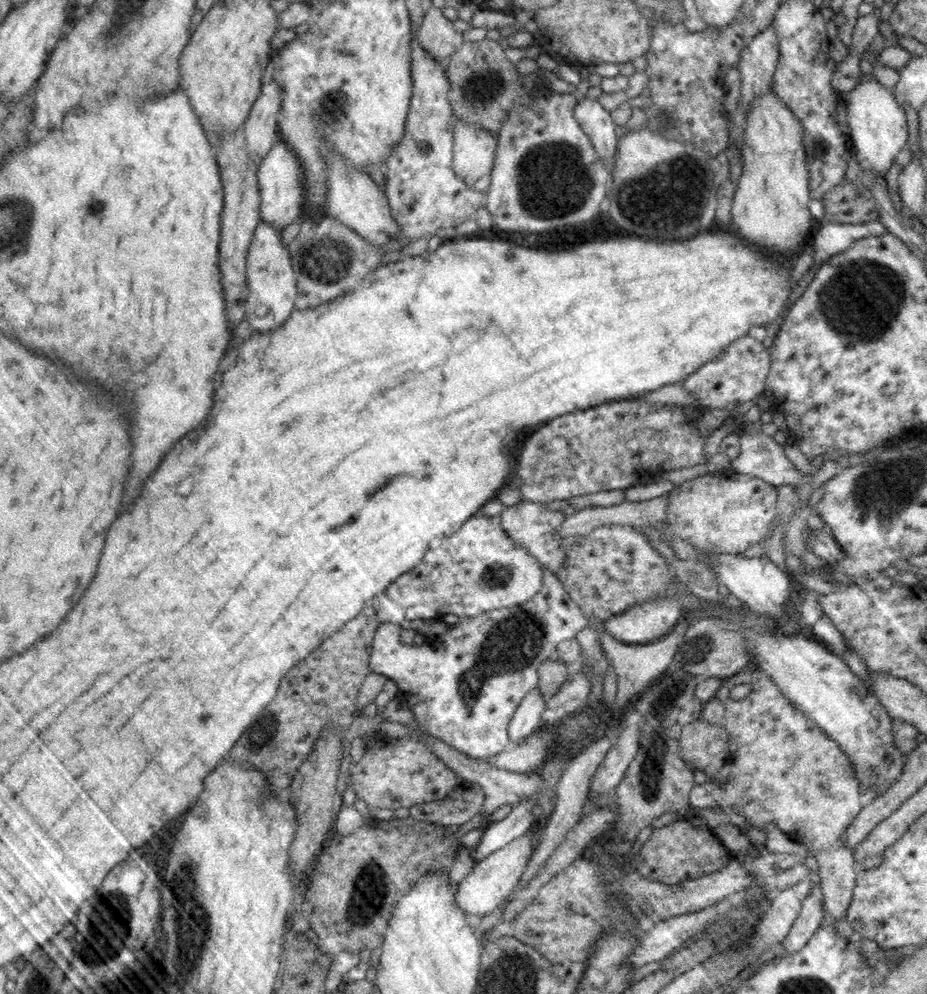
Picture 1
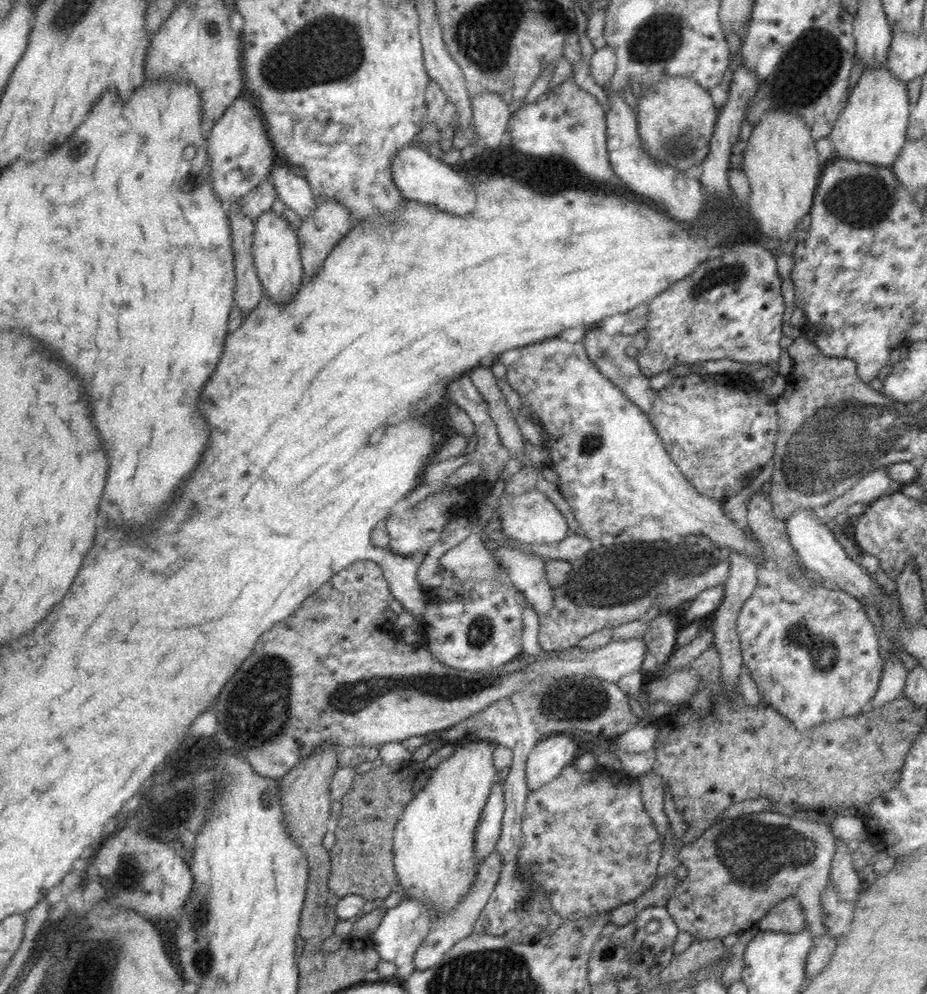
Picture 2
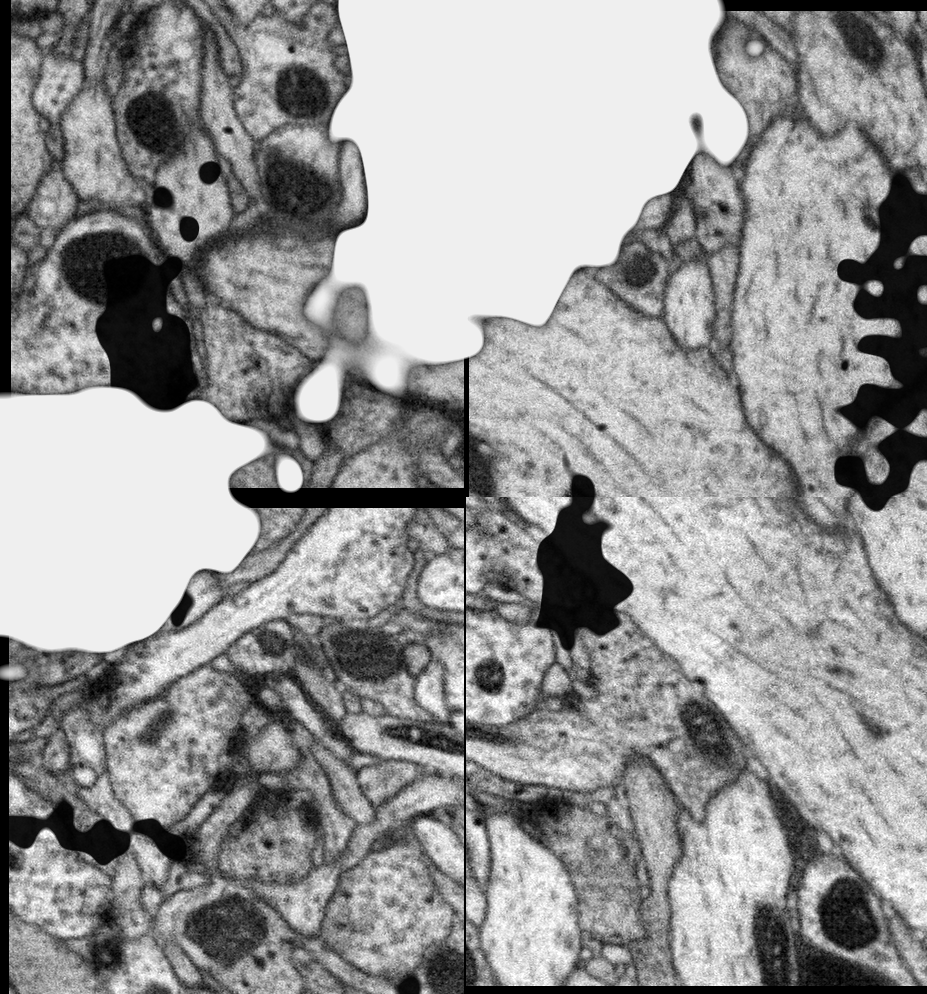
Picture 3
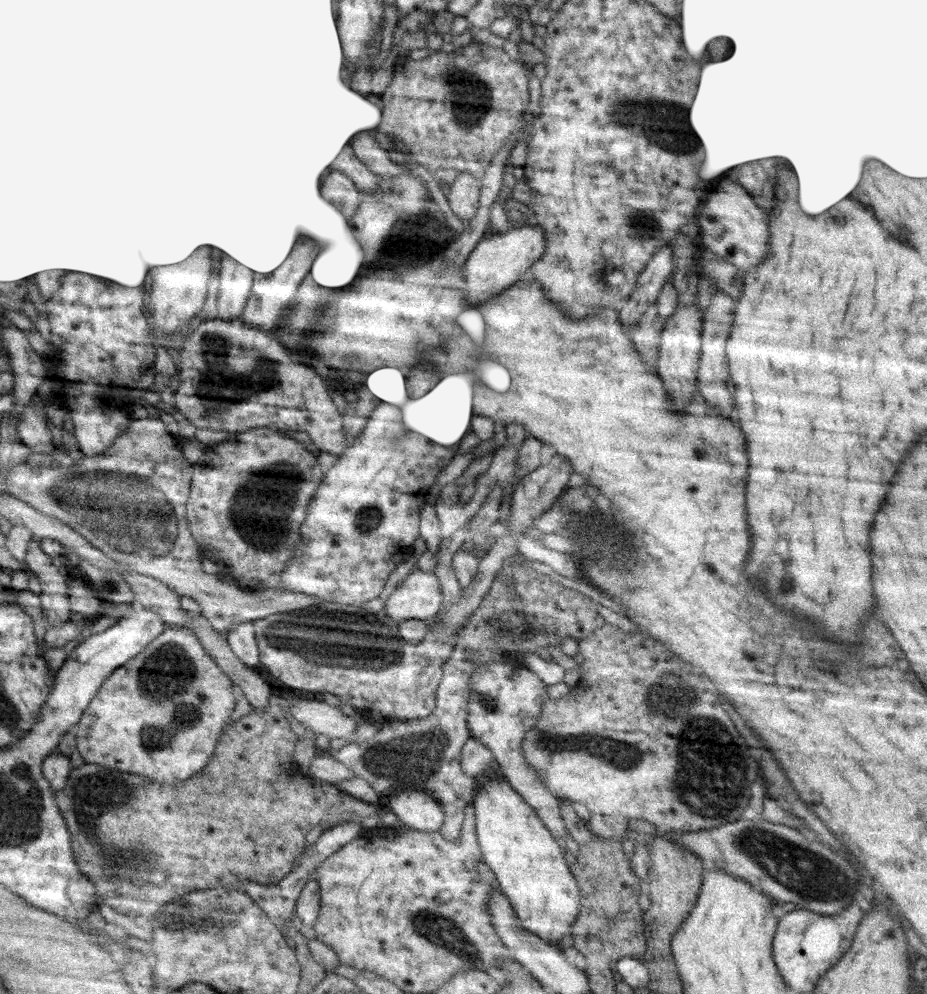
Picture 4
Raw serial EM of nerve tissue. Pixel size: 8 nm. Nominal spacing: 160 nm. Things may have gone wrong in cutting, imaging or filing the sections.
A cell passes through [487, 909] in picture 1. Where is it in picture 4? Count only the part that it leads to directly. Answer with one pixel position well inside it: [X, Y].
[417, 810]

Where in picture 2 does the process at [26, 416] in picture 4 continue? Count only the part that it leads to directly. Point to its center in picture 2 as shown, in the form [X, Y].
[915, 374]

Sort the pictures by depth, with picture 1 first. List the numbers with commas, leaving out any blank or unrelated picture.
1, 3, 2, 4

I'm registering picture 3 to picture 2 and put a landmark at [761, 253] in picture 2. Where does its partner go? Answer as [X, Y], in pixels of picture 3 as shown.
[210, 313]

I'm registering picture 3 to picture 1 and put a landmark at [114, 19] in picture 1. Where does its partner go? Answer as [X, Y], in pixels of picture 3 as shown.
[847, 17]

